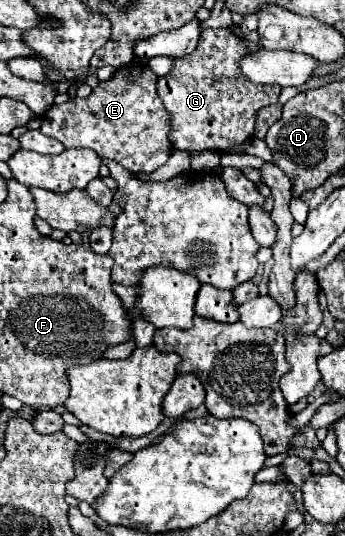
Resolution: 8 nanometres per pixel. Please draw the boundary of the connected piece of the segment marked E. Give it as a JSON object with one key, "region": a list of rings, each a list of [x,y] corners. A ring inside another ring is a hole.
{"region":[[[131,63],[127,67],[121,67],[109,81],[99,83],[89,97],[69,99],[63,105],[51,105],[51,109],[47,109],[47,113],[41,117],[41,133],[59,139],[65,147],[89,147],[101,159],[113,159],[133,175],[153,173],[169,159],[169,153],[173,151],[167,139],[169,113],[161,105],[155,83],[157,83],[157,75],[147,65]]]}

